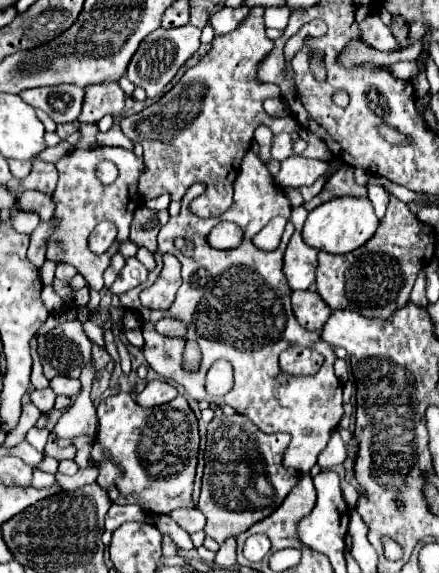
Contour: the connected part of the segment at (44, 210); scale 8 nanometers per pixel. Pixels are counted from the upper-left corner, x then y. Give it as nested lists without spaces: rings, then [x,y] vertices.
[[[26,190],[18,196],[18,206],[22,210],[34,210],[40,214],[42,222],[50,220],[54,216],[54,204],[52,204],[52,196],[38,192],[38,190]]]

